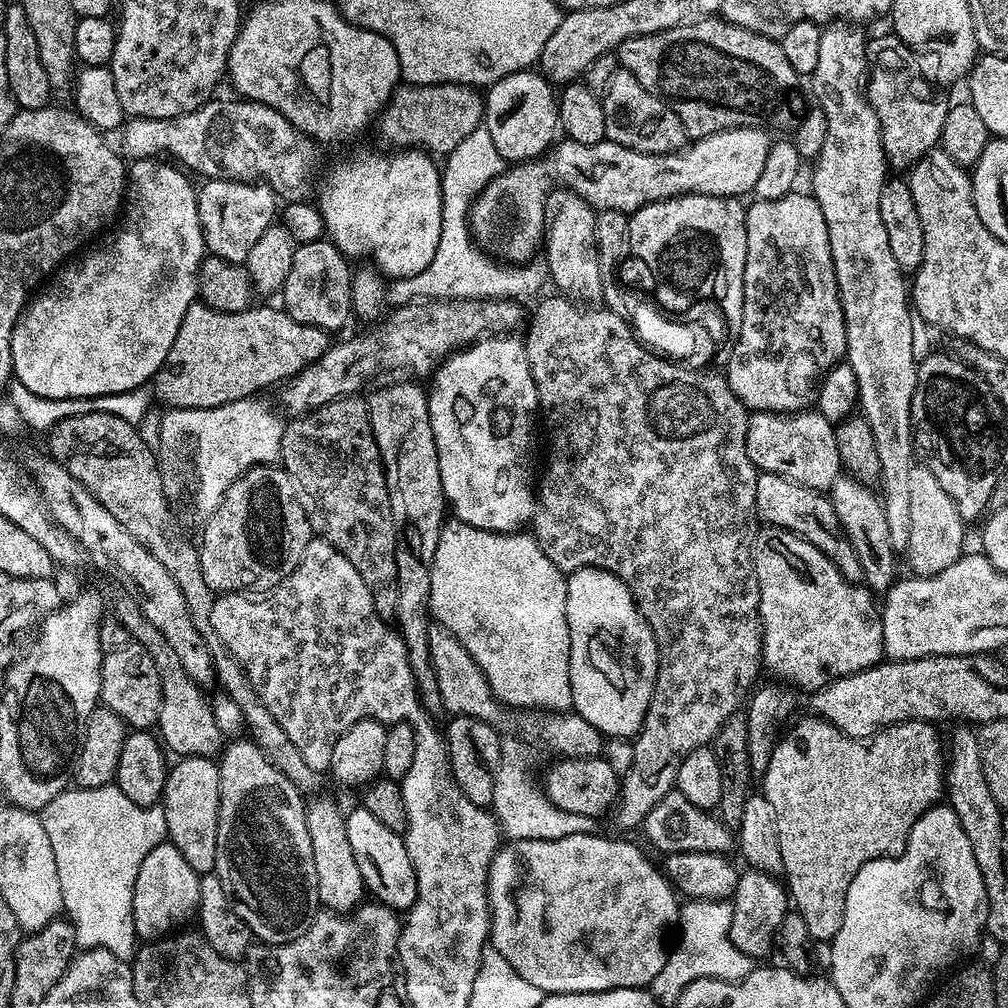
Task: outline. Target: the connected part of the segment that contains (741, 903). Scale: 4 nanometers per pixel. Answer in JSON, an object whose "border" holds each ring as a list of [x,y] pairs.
{"border":[[[756,868],[741,871],[736,877],[736,889],[732,891],[730,903],[730,942],[734,942],[742,954],[753,958],[764,956],[768,951],[771,953],[776,942],[776,928],[790,910],[790,897],[781,881],[773,873],[760,872]]]}

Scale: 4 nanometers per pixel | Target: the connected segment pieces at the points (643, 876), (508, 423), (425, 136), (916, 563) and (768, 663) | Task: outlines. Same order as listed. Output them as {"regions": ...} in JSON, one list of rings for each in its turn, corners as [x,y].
{"regions":[[[[569,838],[566,840],[511,840],[507,841],[506,846],[501,846],[496,850],[495,861],[488,871],[488,910],[492,914],[492,923],[490,925],[491,935],[494,937],[494,946],[498,950],[498,954],[502,954],[502,958],[506,958],[506,962],[510,962],[510,966],[514,966],[514,970],[518,970],[518,974],[522,974],[522,978],[526,978],[526,982],[536,984],[538,990],[542,990],[546,994],[554,992],[609,992],[615,988],[625,986],[648,986],[658,974],[658,970],[662,970],[662,966],[666,962],[669,949],[664,948],[664,935],[668,932],[668,927],[675,925],[680,914],[681,901],[677,899],[678,893],[672,887],[672,883],[668,881],[668,877],[664,875],[659,867],[656,868],[652,864],[648,864],[648,860],[644,856],[640,856],[640,852],[636,848],[632,848],[632,844],[628,840],[588,840],[592,838]]],[[[489,334],[466,348],[452,353],[441,363],[431,377],[432,388],[428,392],[428,409],[430,422],[434,430],[434,442],[438,446],[438,466],[442,474],[445,501],[454,511],[455,519],[464,520],[470,526],[490,530],[491,532],[514,532],[523,529],[531,521],[536,510],[537,493],[534,491],[534,476],[532,480],[532,423],[538,420],[538,394],[534,386],[534,378],[530,374],[530,362],[524,349],[523,339],[512,334]]],[[[436,83],[397,85],[378,118],[383,138],[396,148],[423,148],[447,156],[484,120],[485,97],[466,84]]],[[[923,462],[913,463],[910,470],[910,542],[906,559],[918,576],[936,576],[946,566],[960,559],[964,548],[966,521],[958,514],[958,506],[946,490],[942,490],[938,478],[930,474]]],[[[765,527],[756,537],[754,545],[754,571],[756,573],[756,581],[760,587],[760,625],[764,631],[760,655],[763,667],[767,671],[769,668],[777,676],[773,676],[777,681],[783,682],[793,689],[812,688],[811,690],[819,690],[825,688],[832,680],[837,680],[850,674],[858,674],[862,670],[873,668],[873,666],[885,659],[880,613],[877,601],[872,601],[874,599],[873,593],[867,587],[846,582],[846,578],[842,578],[842,574],[838,574],[838,566],[834,566],[834,562],[830,562],[830,558],[826,558],[826,554],[822,554],[822,550],[810,546],[810,542],[798,538],[793,532],[787,532],[781,528]]]]}

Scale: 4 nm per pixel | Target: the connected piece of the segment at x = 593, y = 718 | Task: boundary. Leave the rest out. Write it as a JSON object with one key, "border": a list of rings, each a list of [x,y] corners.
{"border":[[[580,568],[567,577],[566,622],[570,630],[570,690],[572,708],[608,738],[632,738],[639,732],[658,674],[656,639],[636,609],[632,589],[603,568]]]}

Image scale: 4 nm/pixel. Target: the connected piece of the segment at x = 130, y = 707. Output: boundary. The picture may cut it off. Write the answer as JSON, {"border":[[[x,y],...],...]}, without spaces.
{"border":[[[129,642],[126,647],[107,653],[100,667],[100,700],[103,707],[124,719],[132,730],[152,730],[157,727],[162,706],[160,669],[152,653],[141,644]]]}

